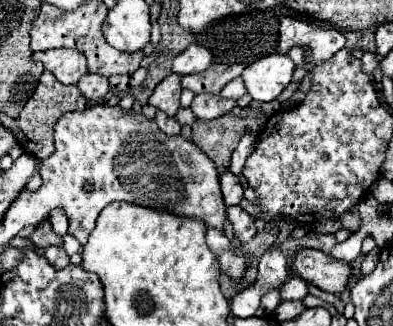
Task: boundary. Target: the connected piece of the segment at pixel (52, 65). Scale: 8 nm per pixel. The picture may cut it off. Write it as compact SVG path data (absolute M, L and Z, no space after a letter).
M48 49L32 53L34 61L40 61L60 83L76 85L82 75L88 73L86 57L78 49Z

